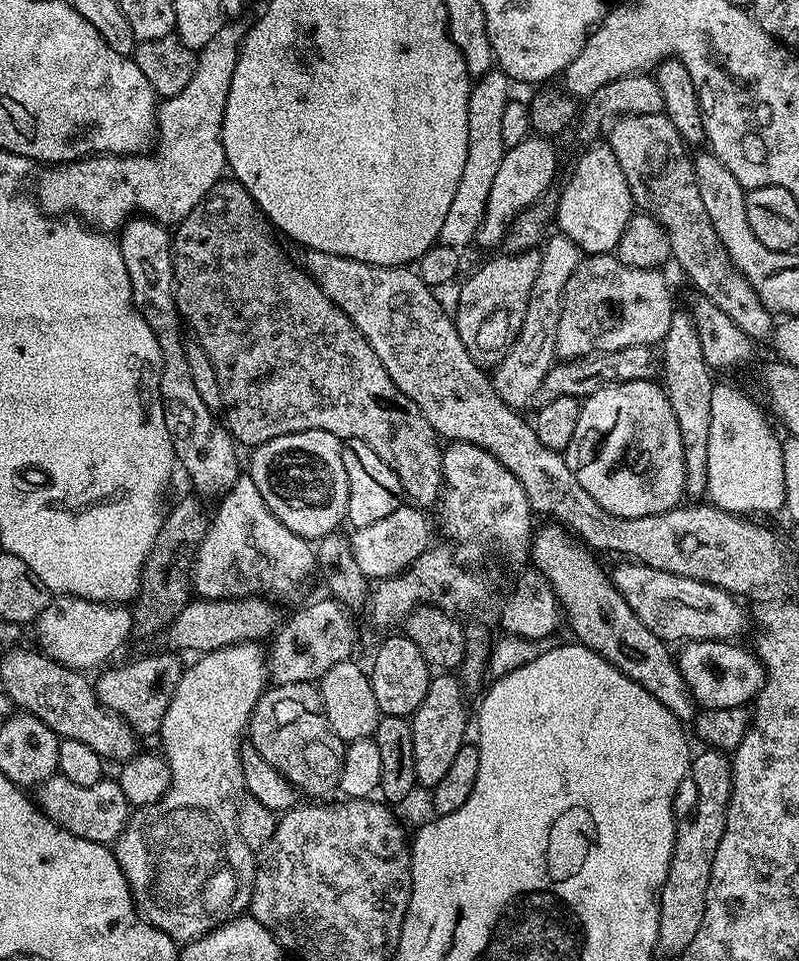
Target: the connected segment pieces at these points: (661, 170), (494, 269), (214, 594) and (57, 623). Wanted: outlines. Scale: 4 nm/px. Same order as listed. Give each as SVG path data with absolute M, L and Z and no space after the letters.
M658 113L624 115L612 120L607 132L606 142L614 150L614 158L618 158L626 182L630 182L633 205L654 217L666 230L674 264L688 275L695 291L710 298L710 302L727 314L738 330L745 332L753 342L767 341L774 331L773 313L764 307L762 298L754 294L738 266L730 262L722 238L718 238L710 217L706 215L702 194L698 194L693 157L688 157L689 149L678 130L674 130L674 122Z
M539 251L503 255L486 261L461 286L460 297L456 300L456 329L466 350L481 366L495 366L508 353L522 326L522 318L526 318L526 302L530 302L530 290L534 278L538 278Z
M242 474L234 482L234 486L230 486L230 490L219 497L216 513L211 513L208 529L202 538L200 548L196 552L196 559L192 562L192 586L195 595L201 600L244 600L247 596L260 596L261 594L272 594L268 592L288 592L295 584L304 584L312 576L312 571L317 571L318 561L316 558L315 547L309 541L303 540L298 534L294 534L294 530L290 530L286 526L282 526L282 522L270 510L270 506L266 506L266 502L262 498L262 494L258 494L258 486L254 486L251 475Z
M53 595L46 610L34 621L39 651L77 670L99 669L107 665L112 655L133 635L132 609L123 603L99 604L97 600L83 600L77 596Z

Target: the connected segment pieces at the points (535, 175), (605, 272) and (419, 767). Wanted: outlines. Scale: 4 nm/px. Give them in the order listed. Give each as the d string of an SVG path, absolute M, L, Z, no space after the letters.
M529 134L518 146L507 149L502 158L502 166L498 166L498 174L490 185L490 196L486 202L486 214L482 218L482 226L478 226L475 243L488 248L499 241L508 231L509 224L526 208L532 207L541 199L540 196L552 184L556 176L556 148L551 139Z
M614 254L585 255L564 287L562 314L558 318L557 357L561 361L581 360L584 356L595 356L597 352L617 352L635 344L659 345L666 330L670 330L674 311L672 292L664 281L664 274L655 268L626 266Z
M436 674L428 681L428 689L426 690L426 698L422 698L422 702L418 706L418 710L412 713L410 723L412 725L412 737L414 738L414 774L416 775L416 783L422 789L431 790L438 786L438 782L442 782L443 776L446 774L447 768L454 762L454 758L458 754L458 750L466 742L467 734L470 732L470 708L464 705L464 692L461 681L452 674Z

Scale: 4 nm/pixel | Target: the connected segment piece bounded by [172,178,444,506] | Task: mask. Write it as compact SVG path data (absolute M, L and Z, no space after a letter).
M235 178L221 179L219 184L215 184L204 196L204 201L186 218L175 225L174 235L172 237L172 265L174 266L174 286L176 287L176 309L180 312L180 319L193 332L195 343L210 354L210 362L214 362L214 370L218 374L218 390L222 390L222 420L232 439L237 445L248 447L248 450L255 449L261 444L270 442L279 436L286 434L298 434L299 432L309 432L310 430L322 430L326 434L334 434L341 442L346 440L361 440L398 474L398 482L402 482L404 495L413 505L425 506L424 504L435 505L439 501L440 493L444 486L444 475L442 474L442 444L438 439L436 432L422 418L422 410L394 386L390 374L386 374L386 366L378 362L378 354L370 350L370 342L362 338L362 334L352 325L350 318L330 302L322 294L322 290L312 281L311 276L304 271L303 267L294 265L288 261L288 256L268 237L270 225L260 214L260 209L256 207L254 198L250 198L247 190L241 186Z

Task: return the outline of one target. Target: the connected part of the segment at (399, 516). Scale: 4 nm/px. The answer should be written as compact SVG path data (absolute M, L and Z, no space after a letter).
M401 506L394 510L394 514L386 514L382 522L373 522L370 526L362 526L351 533L352 553L354 562L358 562L358 570L369 581L379 582L388 579L389 576L399 576L416 561L420 555L428 551L430 541L428 541L428 520L423 516L421 509L416 506Z

